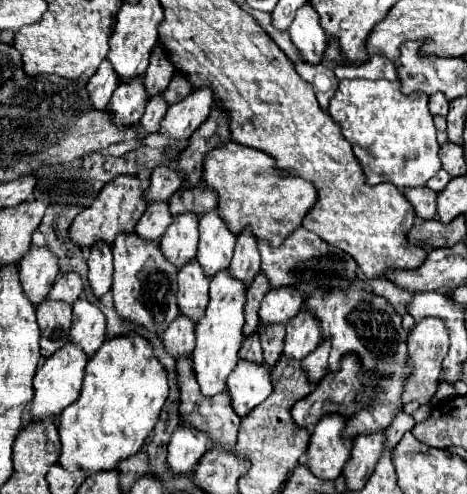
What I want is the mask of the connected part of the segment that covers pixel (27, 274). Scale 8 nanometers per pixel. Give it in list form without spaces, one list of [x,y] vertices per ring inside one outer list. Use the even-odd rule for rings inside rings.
[[[30,249],[24,263],[20,263],[20,283],[32,305],[40,305],[46,299],[56,277],[56,255],[52,255],[48,249]]]

